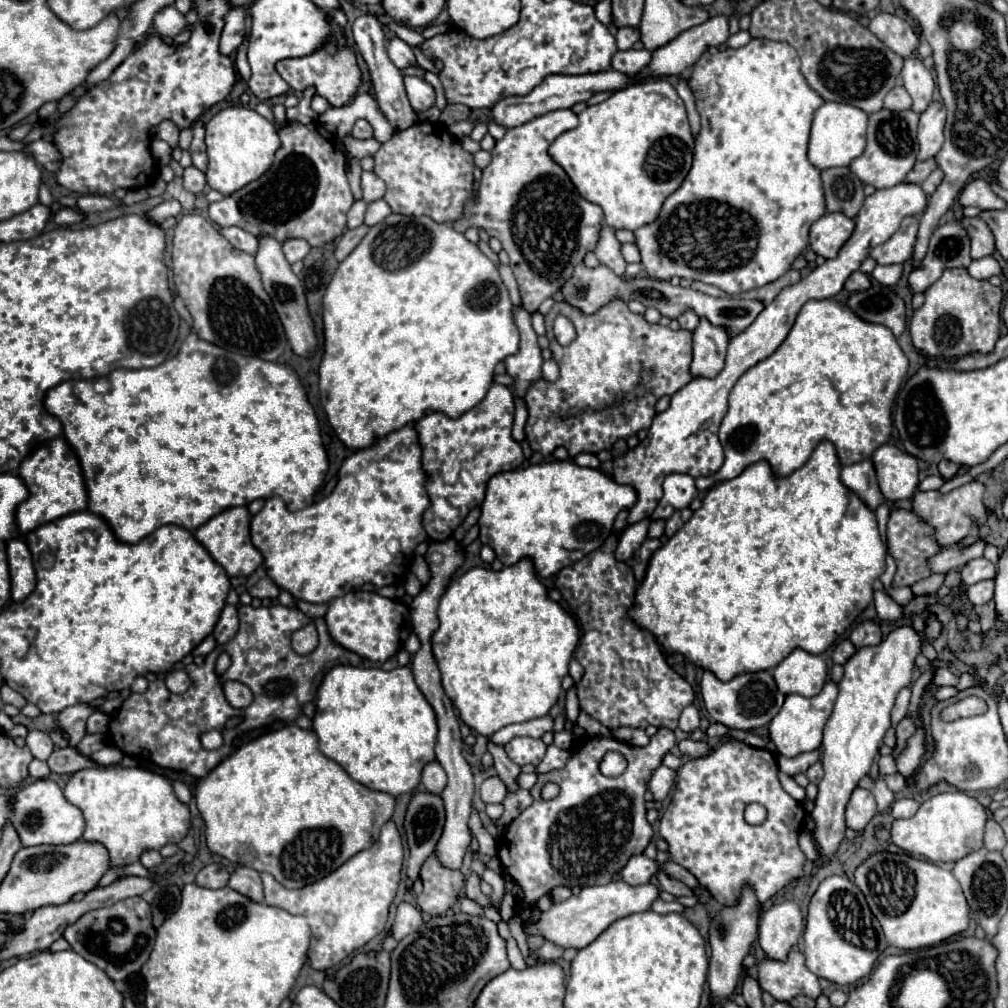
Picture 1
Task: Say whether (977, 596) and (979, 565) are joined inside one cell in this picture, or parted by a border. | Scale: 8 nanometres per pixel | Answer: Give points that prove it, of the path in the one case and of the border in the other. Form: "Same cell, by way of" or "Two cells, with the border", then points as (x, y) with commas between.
Two cells, with the border (968, 587), (972, 586), (973, 584), (977, 584), (977, 582), (982, 582), (983, 580), (994, 579)

